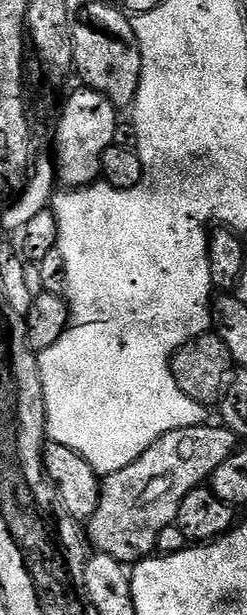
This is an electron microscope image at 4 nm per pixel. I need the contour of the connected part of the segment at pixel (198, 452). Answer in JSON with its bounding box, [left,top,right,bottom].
[87,423,226,566]

